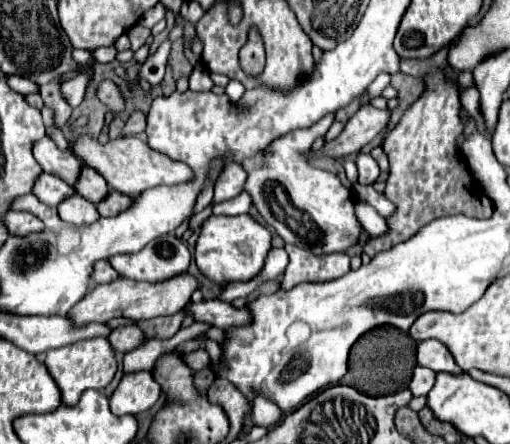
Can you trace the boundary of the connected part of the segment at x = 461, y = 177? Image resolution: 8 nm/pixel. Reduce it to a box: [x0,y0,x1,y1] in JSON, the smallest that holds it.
[363,48,493,258]

